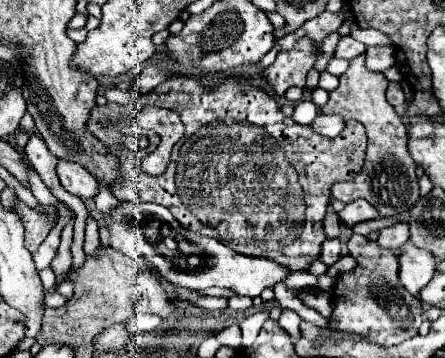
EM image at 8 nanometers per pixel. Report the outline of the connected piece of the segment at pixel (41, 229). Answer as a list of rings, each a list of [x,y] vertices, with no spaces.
[[[18,201],[18,217],[24,225],[24,243],[28,251],[34,253],[38,245],[46,239],[48,231],[58,221],[58,209],[52,205],[40,205],[40,209],[32,209]]]

